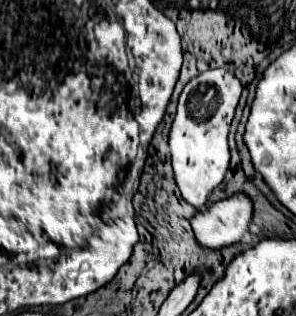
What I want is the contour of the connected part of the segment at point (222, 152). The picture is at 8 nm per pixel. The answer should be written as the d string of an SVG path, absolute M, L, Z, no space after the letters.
M216 68L192 78L178 100L176 118L170 130L170 152L176 184L182 196L196 208L204 208L208 196L222 184L230 168L228 134L242 96L242 82L228 70Z

